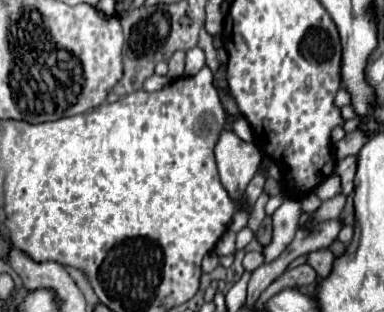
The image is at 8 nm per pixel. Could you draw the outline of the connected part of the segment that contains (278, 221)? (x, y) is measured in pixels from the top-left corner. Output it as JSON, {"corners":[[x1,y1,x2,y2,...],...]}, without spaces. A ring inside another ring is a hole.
{"corners":[[289,196,273,214,273,240,269,246,263,248,265,264,277,258,277,252,281,254,283,248,289,246,289,242,295,236,295,230,301,220,301,200]]}

